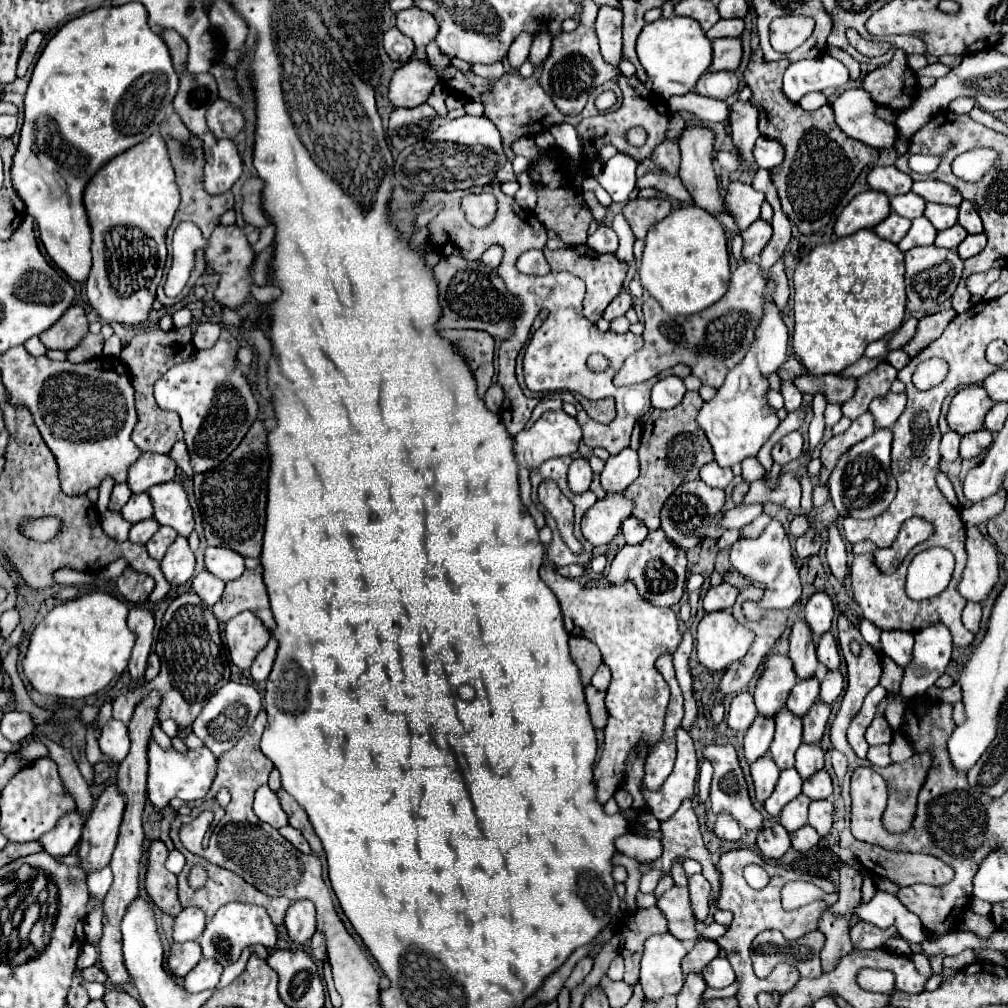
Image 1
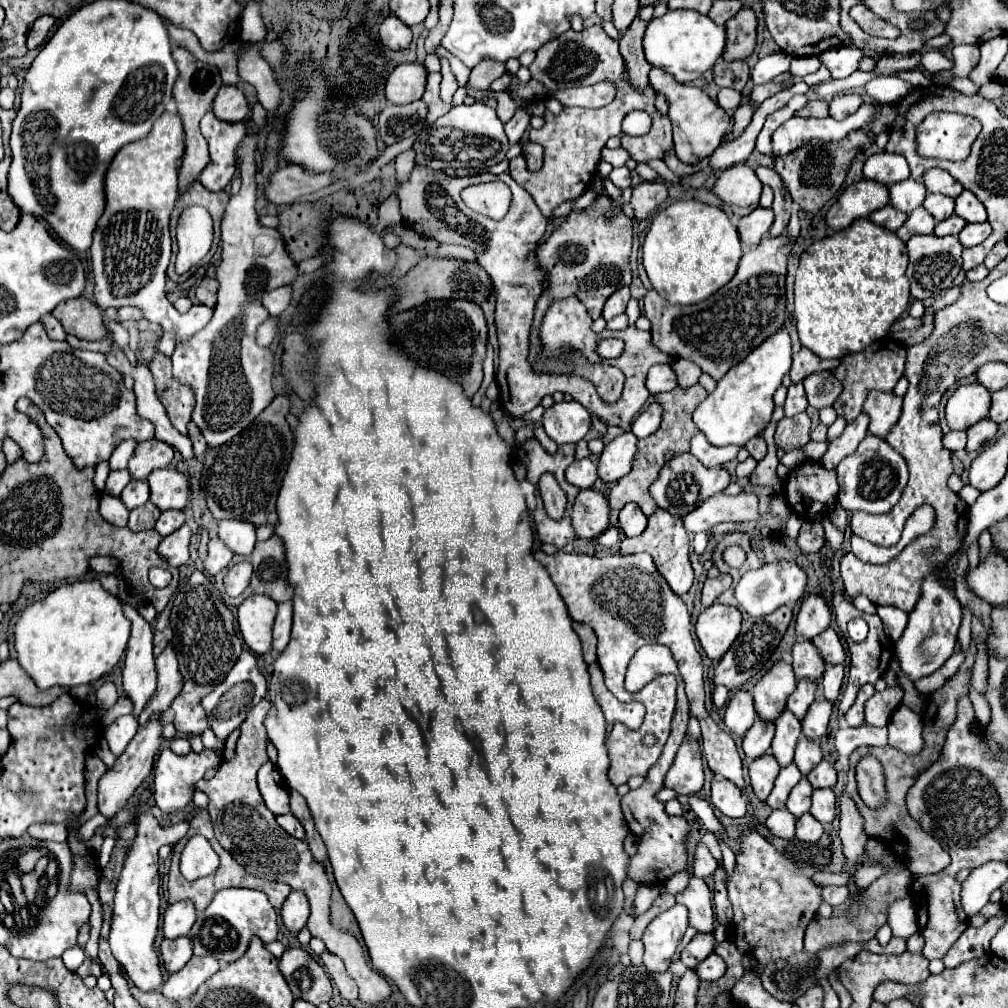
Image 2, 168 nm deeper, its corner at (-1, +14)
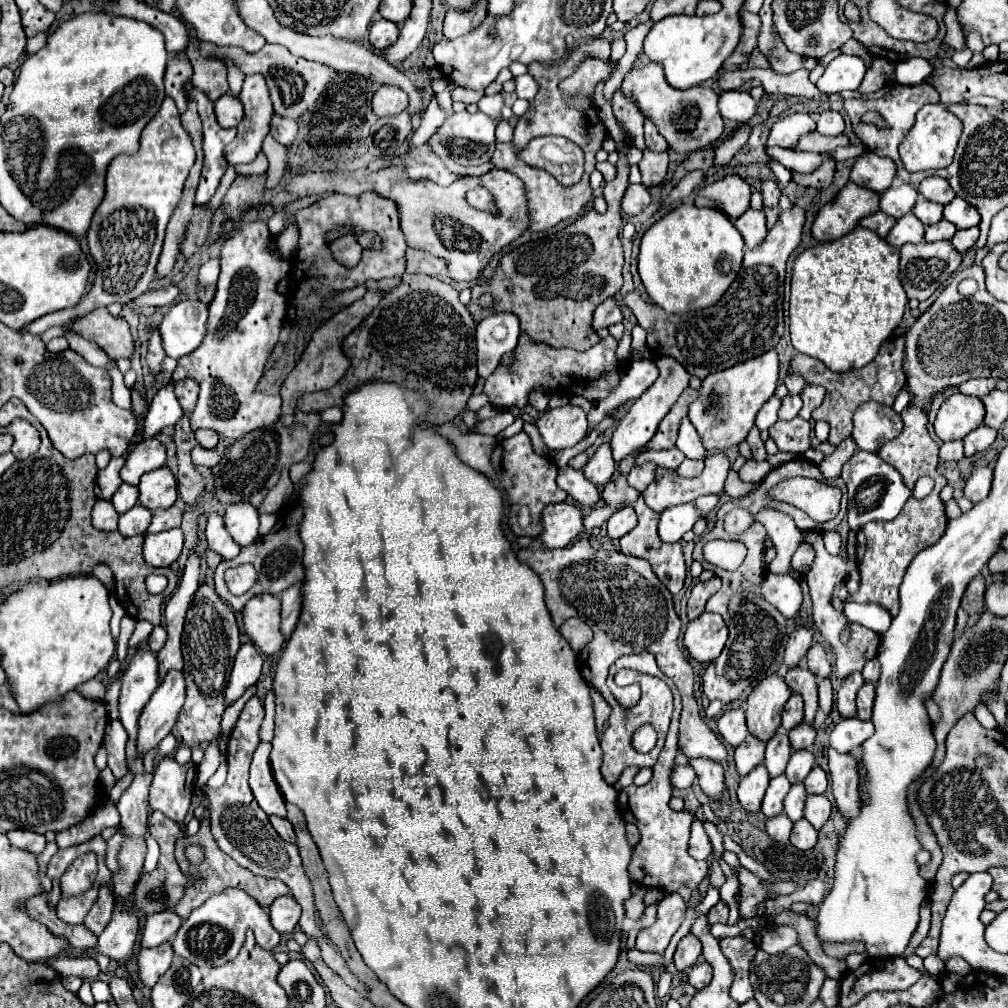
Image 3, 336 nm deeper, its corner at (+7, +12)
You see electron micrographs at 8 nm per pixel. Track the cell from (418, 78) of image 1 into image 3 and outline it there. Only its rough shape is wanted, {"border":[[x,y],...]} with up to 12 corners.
{"border":[[380,86],[372,98],[376,116],[394,116],[408,108],[400,88]]}

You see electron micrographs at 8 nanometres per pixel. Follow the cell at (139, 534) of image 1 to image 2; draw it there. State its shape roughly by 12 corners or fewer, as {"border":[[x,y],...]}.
{"border":[[146,502],[130,512],[132,532],[154,528],[160,510]]}

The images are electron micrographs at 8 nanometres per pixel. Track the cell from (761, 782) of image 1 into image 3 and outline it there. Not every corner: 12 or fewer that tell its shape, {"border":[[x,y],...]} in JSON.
{"border":[[756,766],[738,786],[738,802],[748,812],[760,812],[770,776]]}

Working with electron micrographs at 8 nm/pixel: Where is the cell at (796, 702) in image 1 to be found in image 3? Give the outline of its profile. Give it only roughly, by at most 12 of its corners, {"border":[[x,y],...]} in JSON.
{"border":[[792,694],[782,714],[782,728],[792,730],[804,718],[800,696]]}

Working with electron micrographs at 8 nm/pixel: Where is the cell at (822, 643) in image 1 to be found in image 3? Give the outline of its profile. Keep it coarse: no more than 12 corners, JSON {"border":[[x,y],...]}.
{"border":[[812,644],[806,662],[818,678],[832,674],[822,644]]}

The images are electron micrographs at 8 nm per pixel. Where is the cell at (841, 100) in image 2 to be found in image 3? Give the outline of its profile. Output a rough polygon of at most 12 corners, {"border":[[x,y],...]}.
{"border":[[832,110],[818,118],[818,132],[840,136],[844,118]]}

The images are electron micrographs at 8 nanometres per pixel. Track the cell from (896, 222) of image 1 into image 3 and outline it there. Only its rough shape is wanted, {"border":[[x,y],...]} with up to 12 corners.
{"border":[[884,212],[860,220],[862,228],[886,238],[896,220]]}

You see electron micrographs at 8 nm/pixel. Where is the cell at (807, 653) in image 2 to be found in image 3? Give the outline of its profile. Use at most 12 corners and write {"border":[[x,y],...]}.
{"border":[[792,668],[786,684],[804,698],[804,722],[814,724],[818,678],[806,668]]}

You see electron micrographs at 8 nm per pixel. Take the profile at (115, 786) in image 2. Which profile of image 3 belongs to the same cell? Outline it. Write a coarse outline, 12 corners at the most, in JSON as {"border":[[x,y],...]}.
{"border":[[170,670],[140,716],[140,752],[174,728],[186,700]]}

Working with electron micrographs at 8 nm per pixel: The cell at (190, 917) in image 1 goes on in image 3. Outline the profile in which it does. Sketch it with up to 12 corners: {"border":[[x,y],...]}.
{"border":[[174,912],[148,916],[142,948],[172,940],[182,920]]}

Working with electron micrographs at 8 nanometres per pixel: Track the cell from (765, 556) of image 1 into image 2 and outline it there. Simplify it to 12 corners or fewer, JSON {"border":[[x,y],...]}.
{"border":[[792,560],[746,572],[736,600],[754,618],[804,596],[806,572]]}

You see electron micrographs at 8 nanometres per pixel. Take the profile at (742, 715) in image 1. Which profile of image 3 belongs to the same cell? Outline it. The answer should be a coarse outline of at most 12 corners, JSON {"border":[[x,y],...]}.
{"border":[[726,710],[718,732],[732,748],[748,736],[744,712]]}

